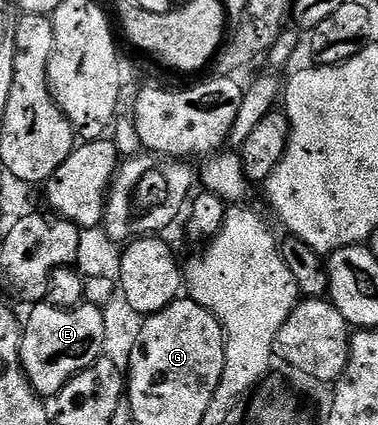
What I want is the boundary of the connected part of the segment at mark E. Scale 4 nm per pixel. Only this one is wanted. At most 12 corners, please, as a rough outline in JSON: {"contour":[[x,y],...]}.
{"contour":[[102,306],[29,307],[20,360],[44,400],[102,357]]}

